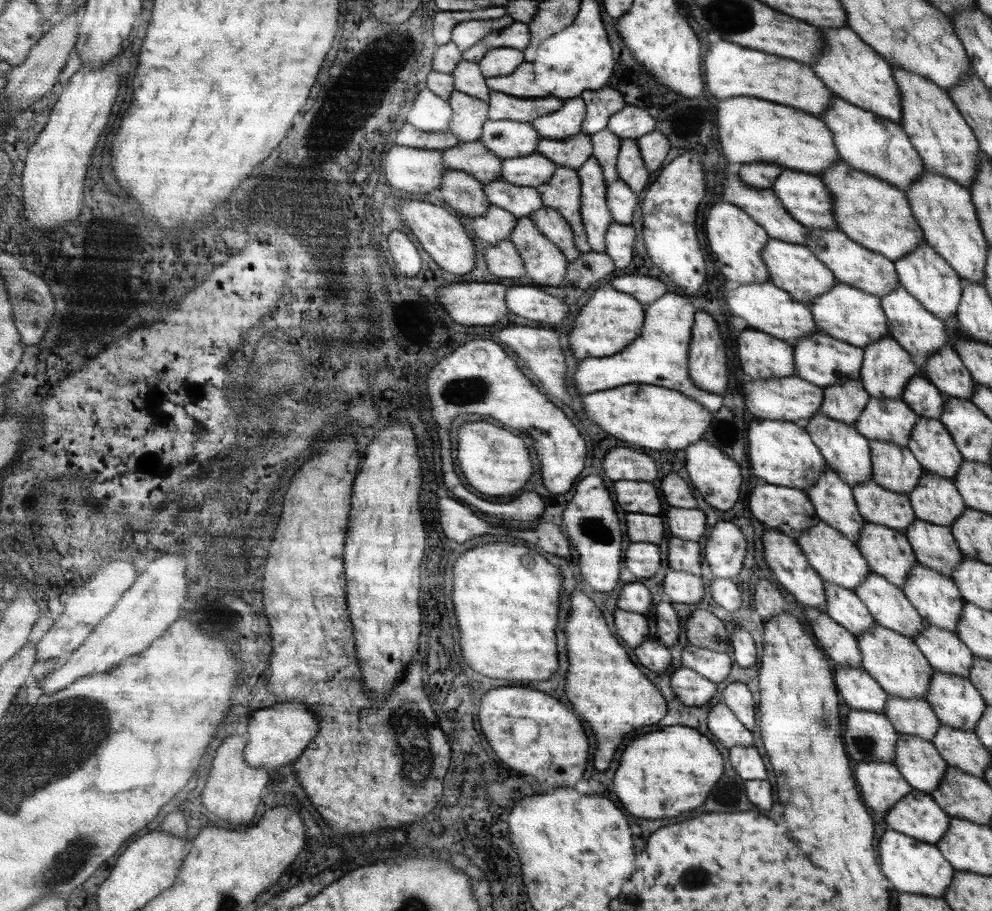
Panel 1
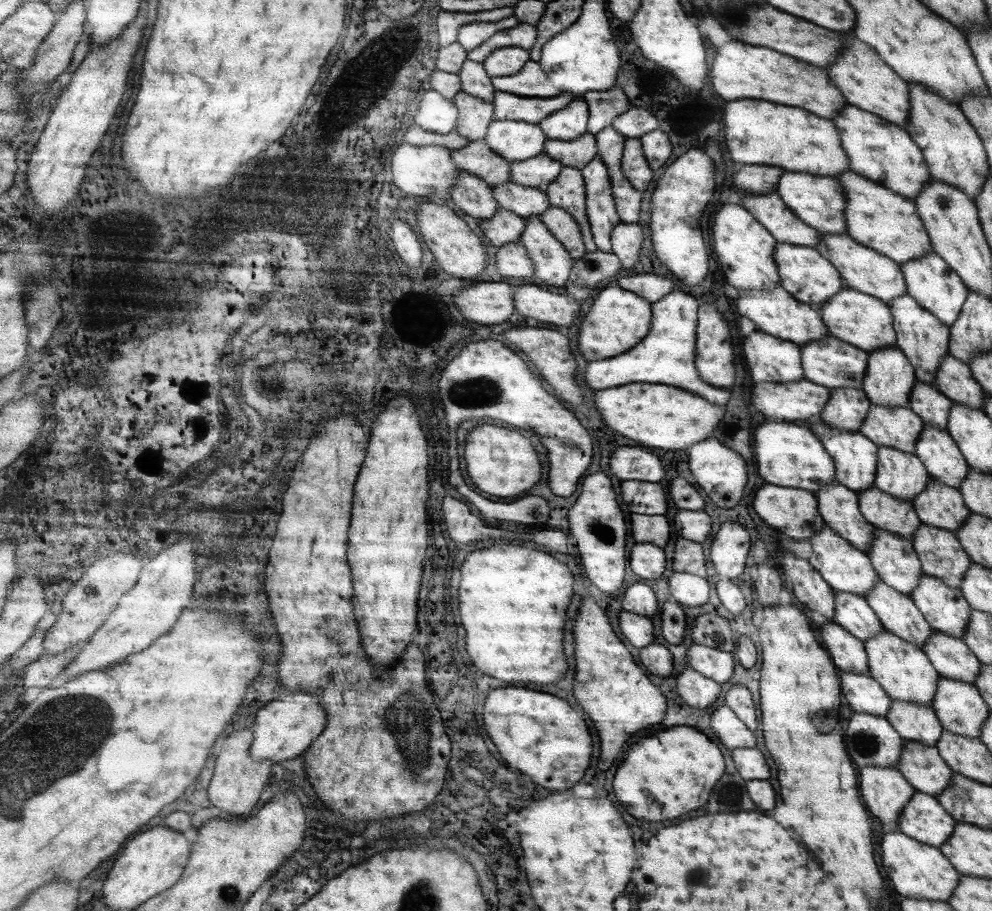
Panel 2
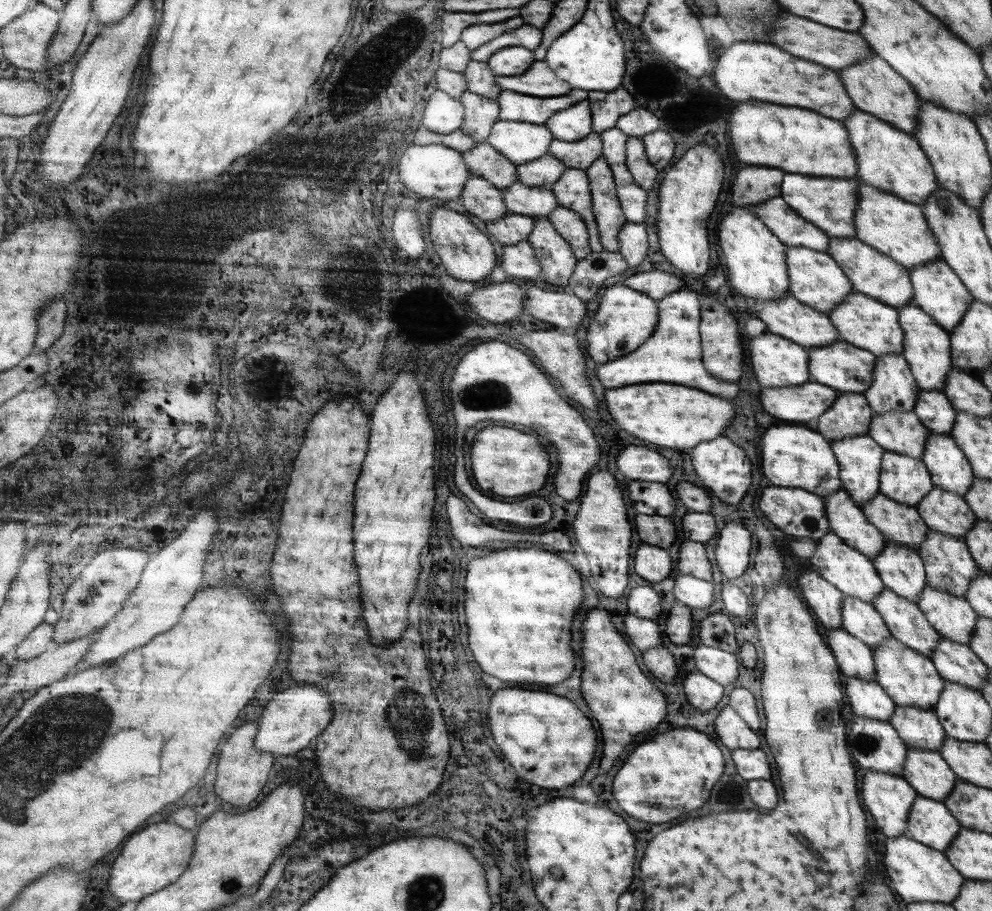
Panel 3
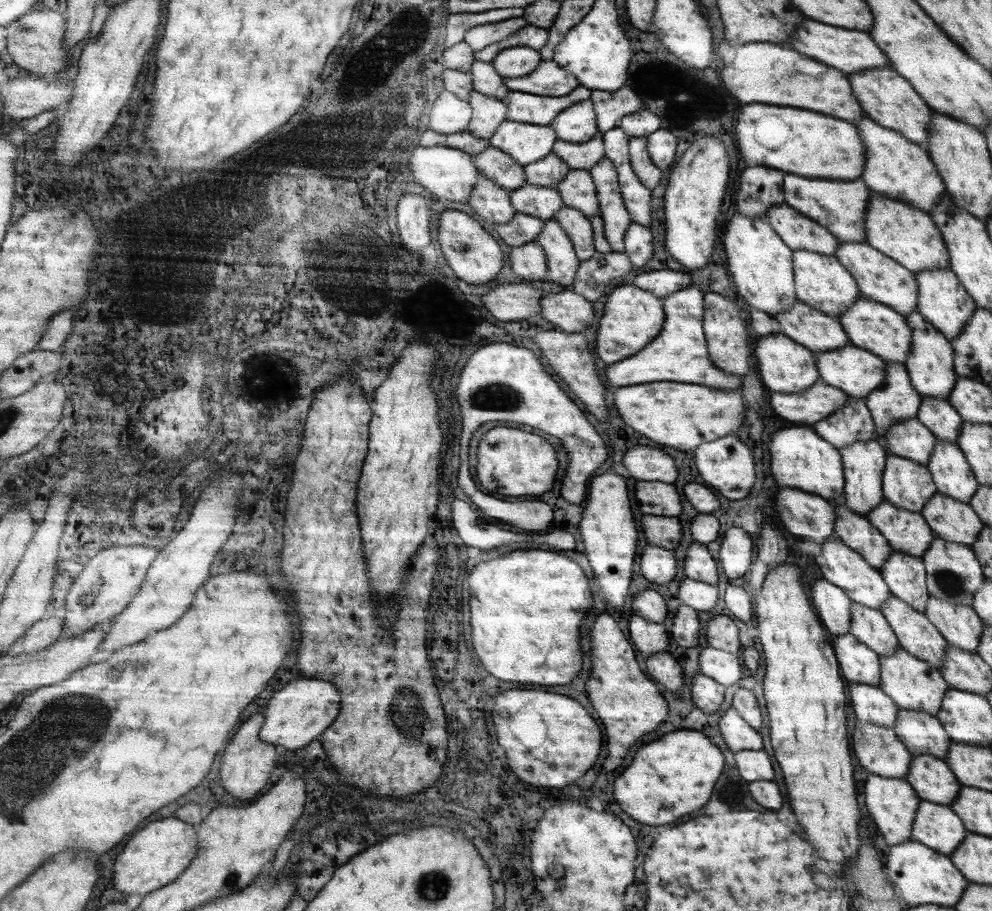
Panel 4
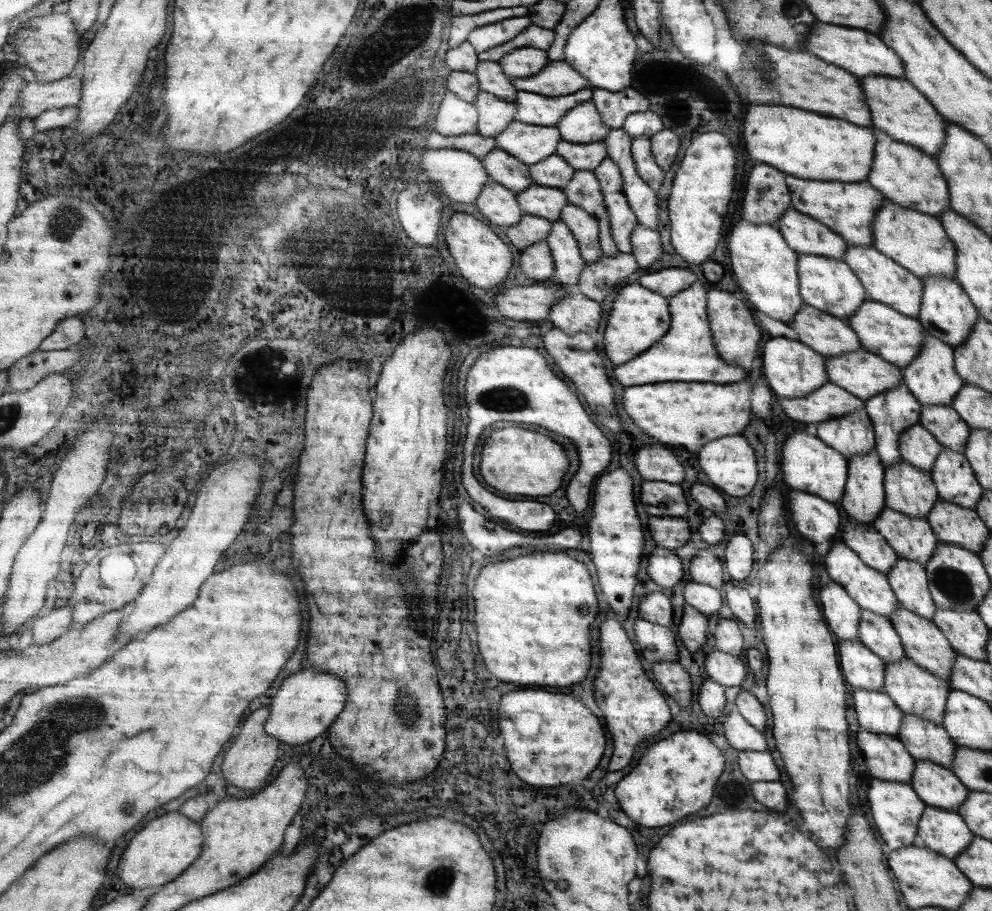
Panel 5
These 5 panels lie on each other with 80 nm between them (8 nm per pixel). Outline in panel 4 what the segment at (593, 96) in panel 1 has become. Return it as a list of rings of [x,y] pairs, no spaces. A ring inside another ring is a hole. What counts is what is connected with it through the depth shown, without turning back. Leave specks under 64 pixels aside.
[[[625,86],[615,92],[593,91],[590,98],[593,100],[593,108],[597,108],[599,132],[618,127],[623,116],[643,108],[637,96]]]

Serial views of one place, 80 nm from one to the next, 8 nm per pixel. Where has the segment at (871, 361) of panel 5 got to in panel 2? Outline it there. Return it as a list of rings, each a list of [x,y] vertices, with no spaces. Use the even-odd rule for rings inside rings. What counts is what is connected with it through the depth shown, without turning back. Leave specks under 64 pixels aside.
[[[829,335],[821,340],[812,340],[801,346],[803,346],[800,348],[801,364],[805,380],[830,390],[833,388],[862,389],[869,355],[864,349],[855,348],[848,342],[837,340]]]

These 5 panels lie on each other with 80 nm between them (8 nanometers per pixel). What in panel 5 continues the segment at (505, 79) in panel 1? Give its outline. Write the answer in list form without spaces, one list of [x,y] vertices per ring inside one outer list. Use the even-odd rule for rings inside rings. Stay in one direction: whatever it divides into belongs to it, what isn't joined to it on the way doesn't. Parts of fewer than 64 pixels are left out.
[[[549,62],[539,74],[513,80],[517,88],[543,96],[565,96],[591,85],[565,62]]]

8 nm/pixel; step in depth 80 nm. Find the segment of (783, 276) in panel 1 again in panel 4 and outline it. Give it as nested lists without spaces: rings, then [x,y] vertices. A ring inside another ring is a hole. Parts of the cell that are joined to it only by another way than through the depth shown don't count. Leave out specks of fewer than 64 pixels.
[[[795,250],[792,251],[792,268],[795,270],[796,300],[827,316],[836,318],[861,298],[856,279],[834,255]]]

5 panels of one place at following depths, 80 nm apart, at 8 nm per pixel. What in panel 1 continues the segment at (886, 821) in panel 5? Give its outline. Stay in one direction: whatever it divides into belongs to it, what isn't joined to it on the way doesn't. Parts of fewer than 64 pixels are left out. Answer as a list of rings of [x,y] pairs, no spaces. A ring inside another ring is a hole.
[[[857,762],[857,784],[861,784],[865,804],[881,818],[912,791],[892,762]]]

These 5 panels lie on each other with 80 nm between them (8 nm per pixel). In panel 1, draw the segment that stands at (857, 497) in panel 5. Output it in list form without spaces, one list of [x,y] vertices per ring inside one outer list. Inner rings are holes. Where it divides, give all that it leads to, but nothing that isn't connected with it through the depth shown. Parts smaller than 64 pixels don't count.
[[[819,412],[803,421],[802,424],[805,432],[809,433],[816,447],[820,449],[825,464],[833,472],[836,472],[837,476],[845,481],[845,484],[853,488],[872,478],[870,442],[863,434],[857,433],[854,426],[831,420],[828,416],[823,416]]]

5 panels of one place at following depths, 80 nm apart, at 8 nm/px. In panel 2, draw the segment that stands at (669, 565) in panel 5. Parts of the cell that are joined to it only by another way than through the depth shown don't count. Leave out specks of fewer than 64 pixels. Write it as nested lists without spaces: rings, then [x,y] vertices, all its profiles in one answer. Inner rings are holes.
[[[635,543],[629,553],[629,566],[633,574],[639,578],[658,578],[665,570],[663,549],[653,544]]]

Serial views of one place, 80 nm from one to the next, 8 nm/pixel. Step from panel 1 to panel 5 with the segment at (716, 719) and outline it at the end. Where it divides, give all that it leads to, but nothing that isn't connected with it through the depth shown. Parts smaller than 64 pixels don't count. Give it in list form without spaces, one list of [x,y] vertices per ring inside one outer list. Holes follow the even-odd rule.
[[[734,708],[723,724],[724,735],[735,750],[753,750],[753,752],[767,751],[763,733],[753,728]]]

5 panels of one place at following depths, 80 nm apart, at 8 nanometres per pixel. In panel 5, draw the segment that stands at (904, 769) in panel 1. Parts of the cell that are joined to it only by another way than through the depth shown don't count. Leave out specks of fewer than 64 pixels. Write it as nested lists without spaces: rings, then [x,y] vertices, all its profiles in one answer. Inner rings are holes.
[[[930,760],[916,761],[911,785],[925,805],[954,813],[958,813],[969,795],[969,790],[950,769]]]

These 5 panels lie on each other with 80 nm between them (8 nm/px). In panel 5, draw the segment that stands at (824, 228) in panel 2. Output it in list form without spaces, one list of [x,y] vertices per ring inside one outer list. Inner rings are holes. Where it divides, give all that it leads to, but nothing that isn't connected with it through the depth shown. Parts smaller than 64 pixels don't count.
[[[793,176],[786,177],[790,196],[791,209],[803,213],[804,216],[820,221],[837,233],[852,246],[869,246],[874,243],[873,216],[877,212],[877,204],[881,208],[883,196],[877,194],[867,182],[861,184],[841,184],[841,182],[817,182],[817,180],[801,180]]]

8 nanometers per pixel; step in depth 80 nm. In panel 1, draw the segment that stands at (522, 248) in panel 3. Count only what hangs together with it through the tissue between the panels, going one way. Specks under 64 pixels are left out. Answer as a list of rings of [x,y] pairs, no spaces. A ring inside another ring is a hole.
[[[509,239],[491,244],[491,247],[485,249],[484,257],[488,272],[499,278],[518,278],[524,275],[524,262]]]

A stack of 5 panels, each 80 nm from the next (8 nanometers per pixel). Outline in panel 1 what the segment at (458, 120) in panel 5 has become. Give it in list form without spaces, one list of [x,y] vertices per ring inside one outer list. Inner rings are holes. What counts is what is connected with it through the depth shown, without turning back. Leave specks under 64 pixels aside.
[[[421,90],[407,114],[407,122],[421,132],[443,132],[448,130],[452,108],[446,100],[431,90]]]

